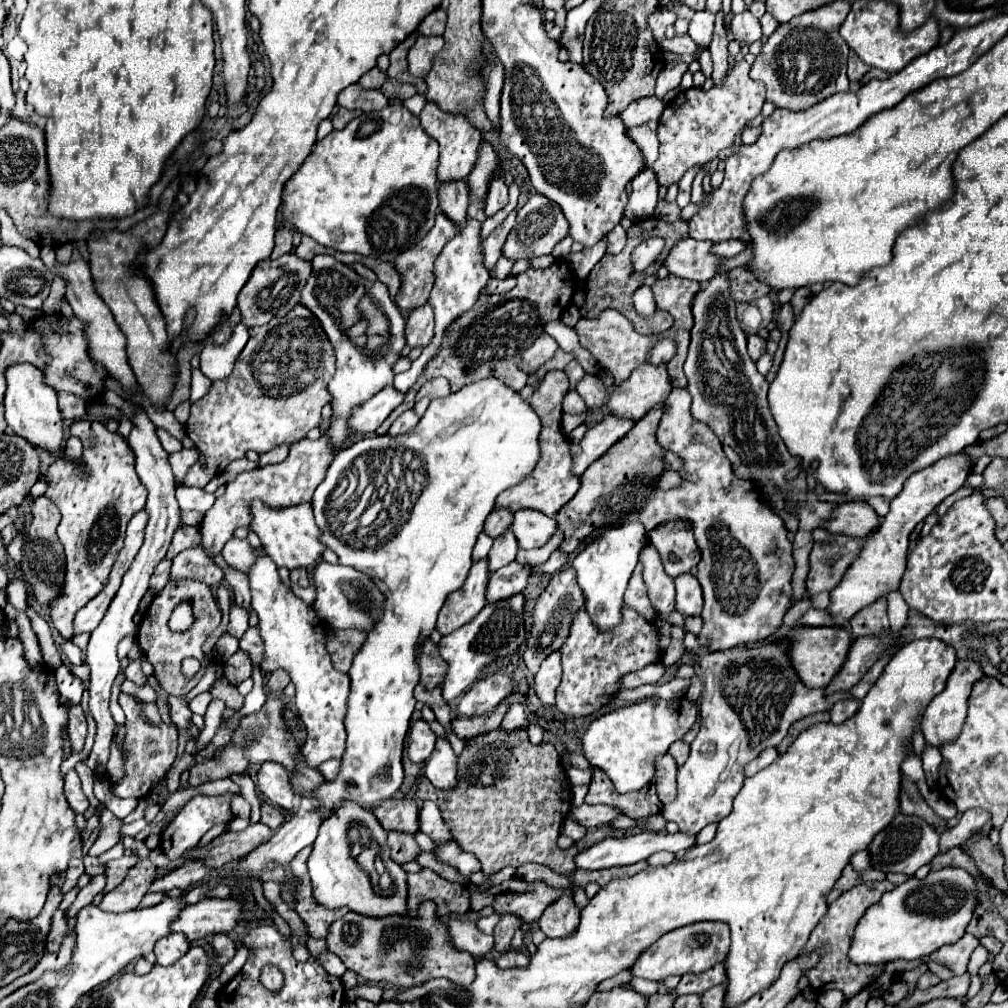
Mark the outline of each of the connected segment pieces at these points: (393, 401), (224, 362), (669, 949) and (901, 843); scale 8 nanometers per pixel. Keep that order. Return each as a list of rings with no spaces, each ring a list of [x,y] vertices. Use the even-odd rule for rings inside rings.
[[[386,386],[374,398],[358,406],[350,418],[350,430],[354,434],[370,434],[388,418],[388,414],[406,398],[406,392],[394,390],[394,386]]]
[[[238,322],[234,326],[234,332],[226,344],[216,344],[212,340],[206,342],[204,350],[200,352],[200,368],[210,380],[226,378],[232,372],[234,360],[242,352],[242,348],[248,342],[248,328]]]
[[[696,922],[684,928],[670,930],[660,940],[656,940],[632,966],[632,974],[648,980],[664,980],[666,976],[686,974],[686,972],[704,972],[726,960],[730,948],[730,928],[726,922]]]
[[[898,814],[892,820],[892,824],[888,826],[888,834],[886,834],[886,830],[882,830],[880,834],[876,834],[876,838],[868,846],[870,856],[872,856],[872,868],[882,870],[882,872],[898,872],[898,874],[914,876],[914,872],[920,866],[928,864],[940,852],[938,842],[940,842],[940,834],[926,820],[922,820],[918,816]]]

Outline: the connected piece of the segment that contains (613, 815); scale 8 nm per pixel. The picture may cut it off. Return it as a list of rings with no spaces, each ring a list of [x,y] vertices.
[[[582,804],[578,808],[572,808],[572,818],[586,828],[608,824],[620,816],[624,816],[624,814],[618,814],[618,810],[614,810],[612,806],[602,806],[602,804],[598,804],[598,806]]]

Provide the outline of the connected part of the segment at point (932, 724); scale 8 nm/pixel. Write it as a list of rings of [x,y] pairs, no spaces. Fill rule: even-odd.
[[[958,662],[956,668],[952,670],[950,678],[948,678],[948,684],[944,688],[944,692],[940,692],[926,708],[924,716],[922,716],[922,734],[924,734],[924,740],[928,746],[934,746],[934,748],[942,748],[946,742],[954,742],[962,724],[964,724],[964,718],[966,718],[966,704],[968,704],[968,696],[970,696],[970,690],[972,690],[972,684],[982,678],[982,670],[978,668],[978,664],[974,662]]]

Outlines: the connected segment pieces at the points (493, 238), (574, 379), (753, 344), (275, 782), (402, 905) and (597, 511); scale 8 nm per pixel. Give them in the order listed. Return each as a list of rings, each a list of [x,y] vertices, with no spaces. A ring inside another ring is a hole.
[[[514,210],[512,214],[508,214],[506,220],[504,220],[504,222],[484,240],[484,244],[482,244],[482,262],[484,262],[484,266],[486,266],[490,272],[494,270],[498,258],[502,256],[502,246],[504,246],[506,236],[510,234],[510,230],[512,230],[512,226],[514,226],[514,220],[516,220],[516,210]]]
[[[572,360],[566,368],[564,368],[564,374],[568,376],[568,380],[570,380],[570,388],[574,388],[582,378],[584,378],[584,368],[576,362],[576,360]]]
[[[758,334],[748,336],[748,354],[752,360],[758,360],[766,352],[766,340],[760,338]]]
[[[266,762],[258,770],[258,790],[266,800],[272,804],[292,810],[294,808],[294,792],[288,782],[288,770],[284,766],[278,766],[276,762]]]
[[[342,802],[340,806],[334,808],[334,814],[324,818],[320,822],[318,838],[314,842],[314,850],[308,858],[308,870],[314,886],[314,898],[324,904],[326,908],[340,908],[348,906],[354,912],[366,914],[366,916],[386,916],[386,914],[406,914],[406,872],[390,858],[390,848],[386,846],[386,830],[378,826],[378,820],[374,814],[370,814],[368,808],[358,806],[358,802]],[[354,840],[376,840],[380,846],[380,856],[382,862],[386,864],[388,874],[394,878],[394,894],[392,896],[382,896],[372,890],[372,882],[368,872],[364,872],[356,858],[352,856],[352,846]]]
[[[656,406],[636,422],[626,438],[618,440],[602,458],[598,458],[598,462],[592,462],[586,468],[586,472],[580,476],[580,490],[556,514],[558,528],[564,532],[564,542],[560,544],[560,550],[572,554],[584,544],[588,536],[612,530],[614,526],[622,526],[622,522],[626,522],[632,514],[640,512],[650,494],[658,490],[658,480],[668,466],[664,460],[666,450],[658,446],[656,440],[660,418],[662,406]]]

